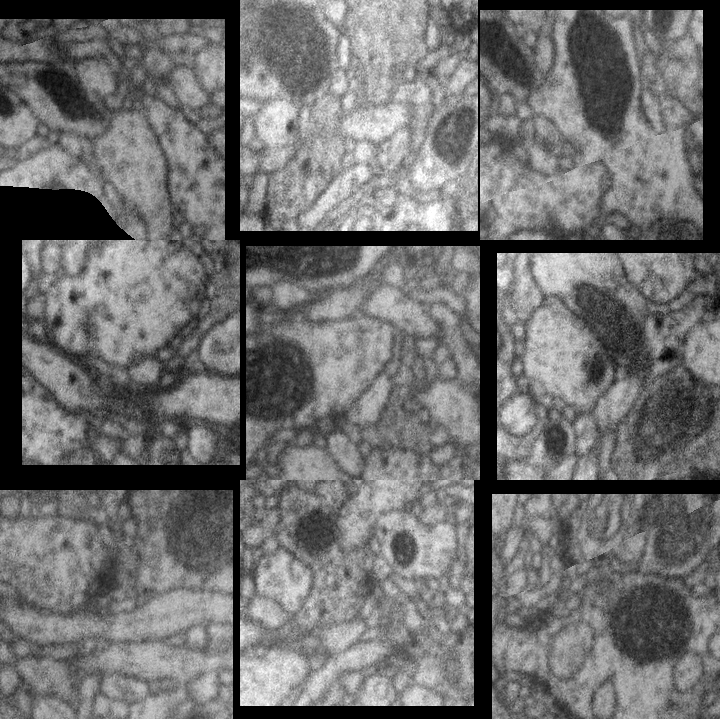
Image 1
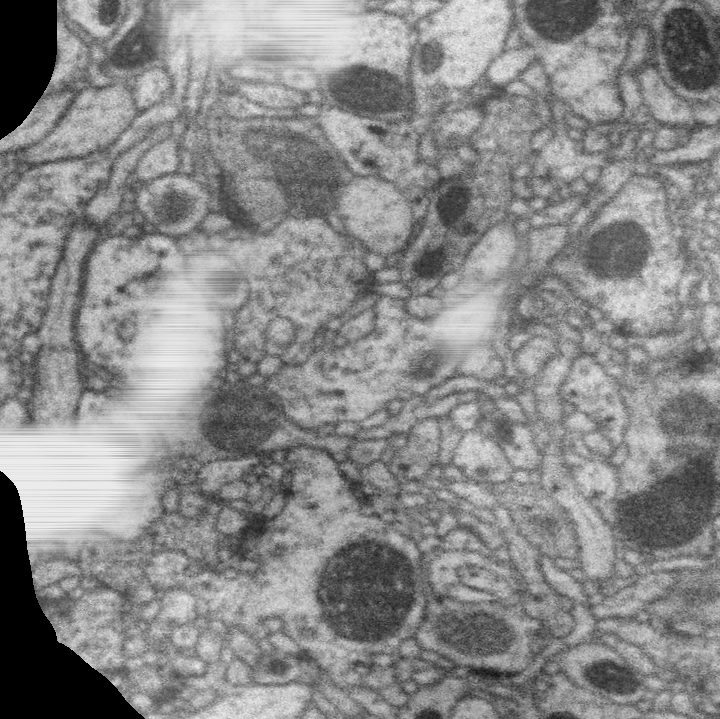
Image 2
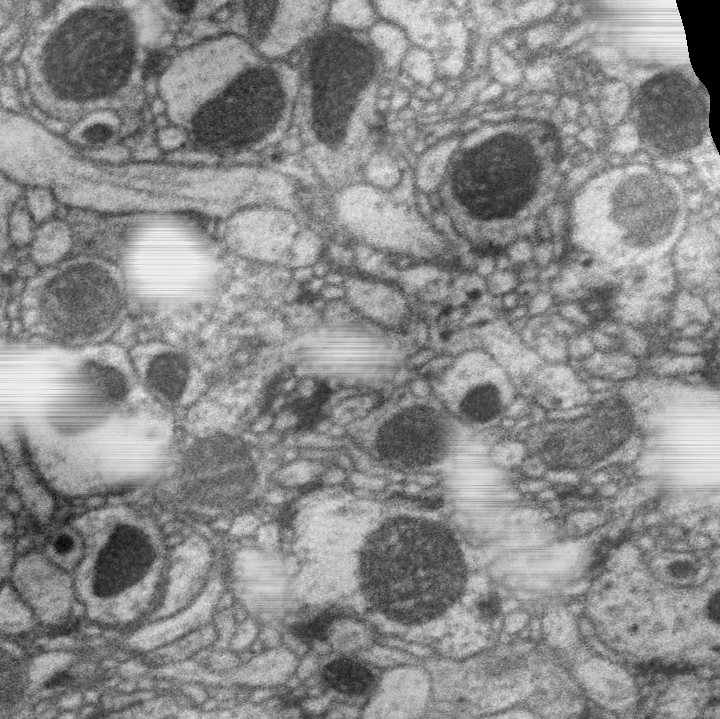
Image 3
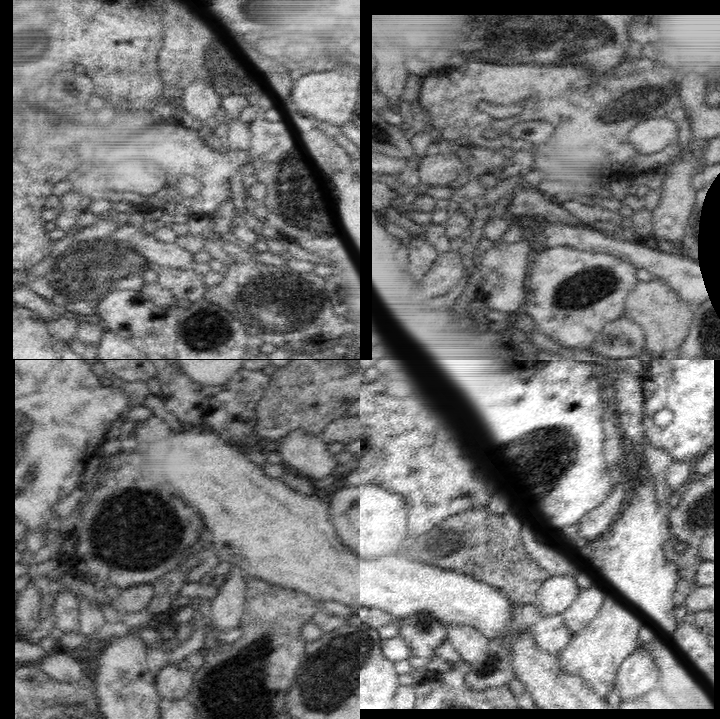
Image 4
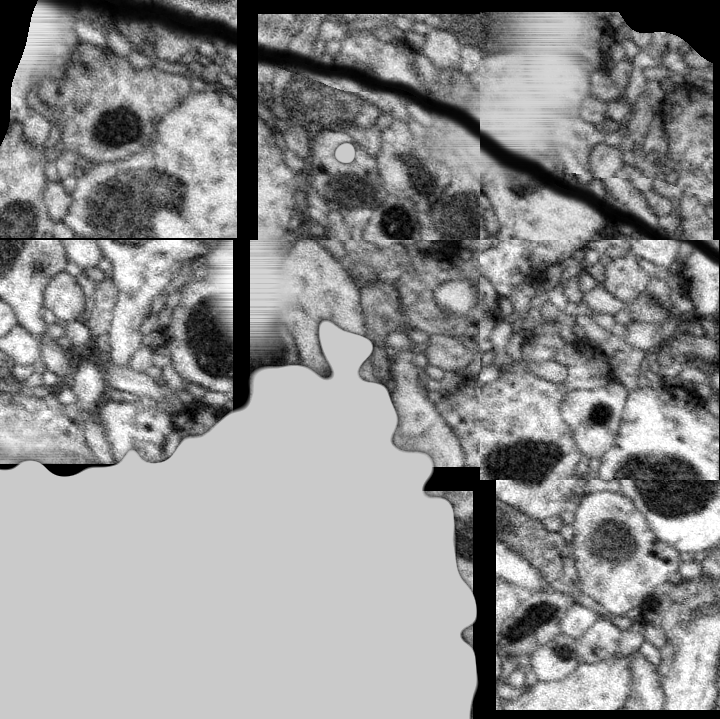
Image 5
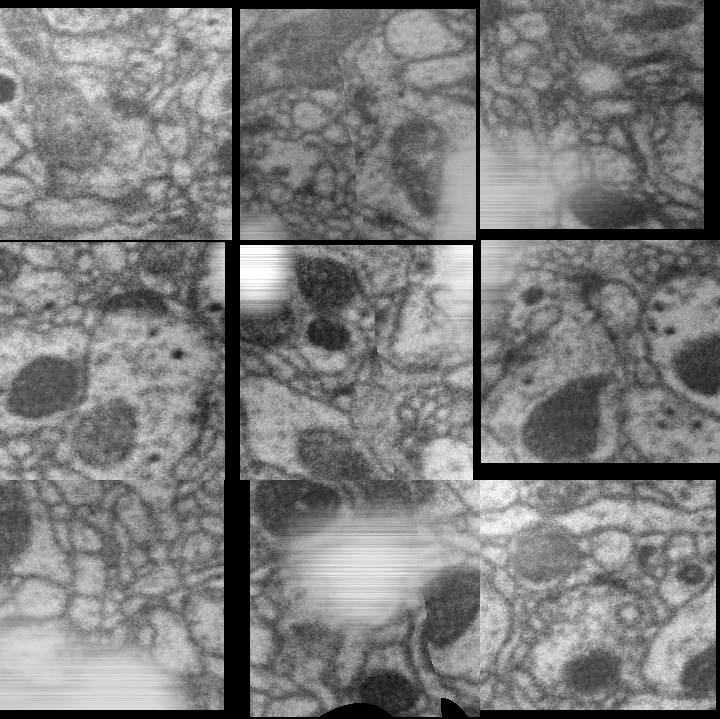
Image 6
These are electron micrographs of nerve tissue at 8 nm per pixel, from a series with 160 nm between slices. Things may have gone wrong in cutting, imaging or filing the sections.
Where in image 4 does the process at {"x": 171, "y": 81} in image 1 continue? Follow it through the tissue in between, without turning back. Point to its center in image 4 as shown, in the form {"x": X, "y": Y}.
{"x": 555, "y": 595}

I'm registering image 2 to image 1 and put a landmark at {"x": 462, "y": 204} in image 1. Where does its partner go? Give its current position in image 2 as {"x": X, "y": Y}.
{"x": 534, "y": 687}

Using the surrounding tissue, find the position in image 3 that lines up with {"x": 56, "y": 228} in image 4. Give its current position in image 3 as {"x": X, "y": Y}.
{"x": 642, "y": 447}

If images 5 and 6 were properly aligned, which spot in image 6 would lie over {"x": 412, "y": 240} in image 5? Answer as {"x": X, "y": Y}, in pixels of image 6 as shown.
{"x": 355, "y": 340}

